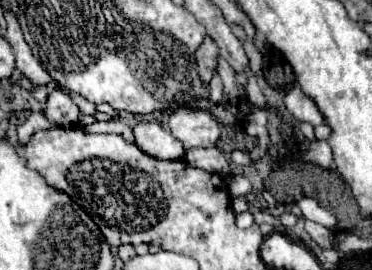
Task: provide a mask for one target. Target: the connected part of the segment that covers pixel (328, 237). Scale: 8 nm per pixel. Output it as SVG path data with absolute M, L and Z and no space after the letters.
M306 220L305 230L309 233L312 240L315 240L321 248L329 248L333 246L334 234L324 226Z

